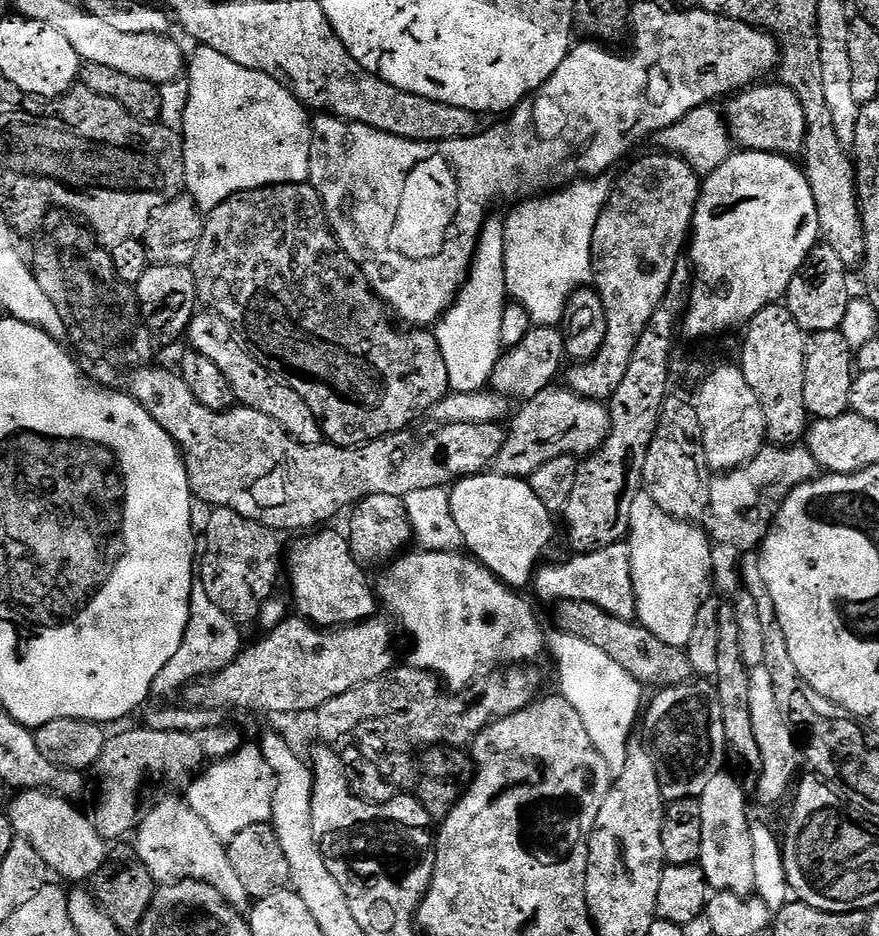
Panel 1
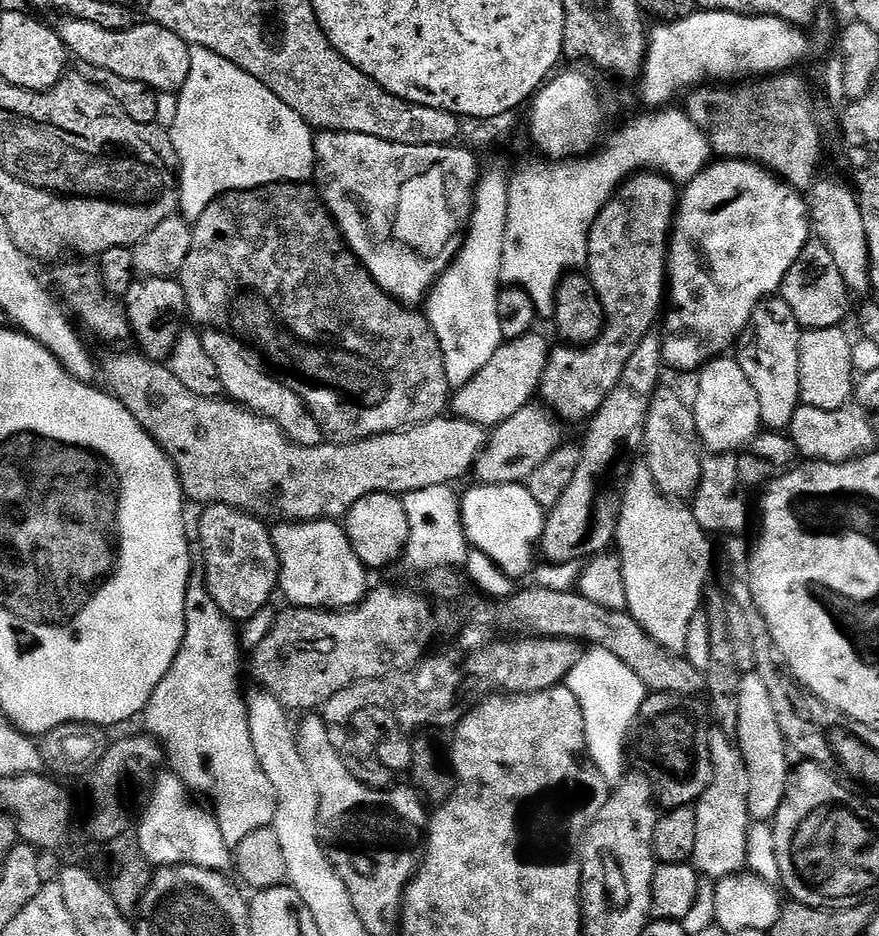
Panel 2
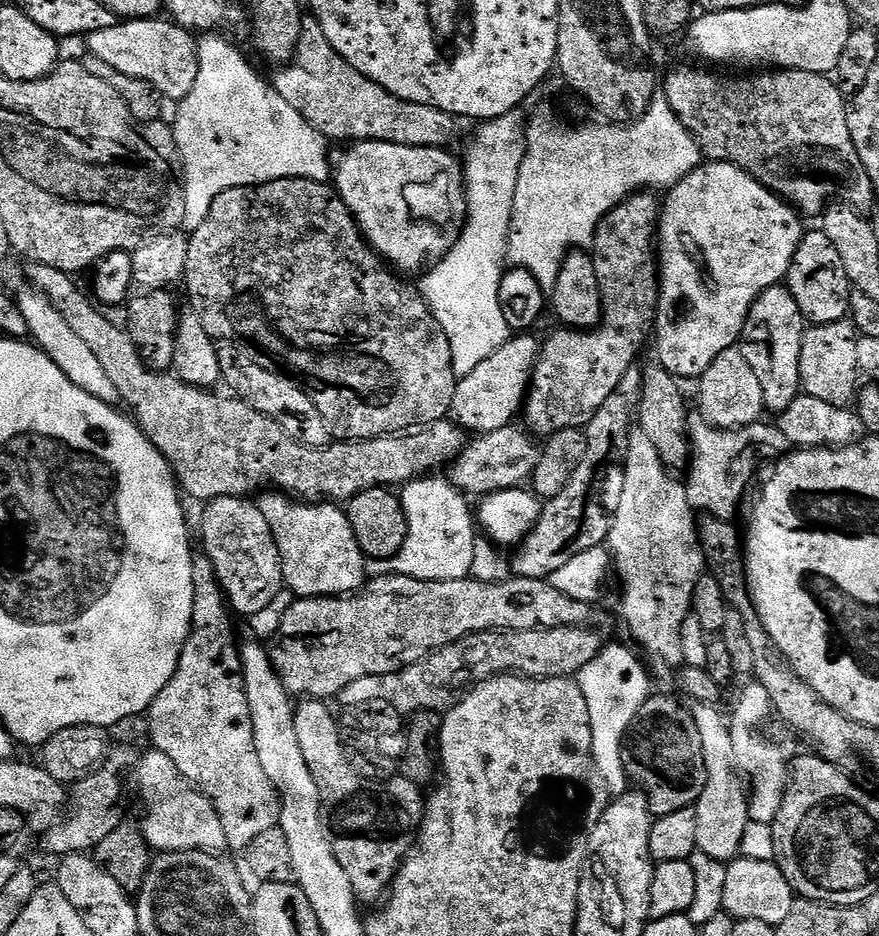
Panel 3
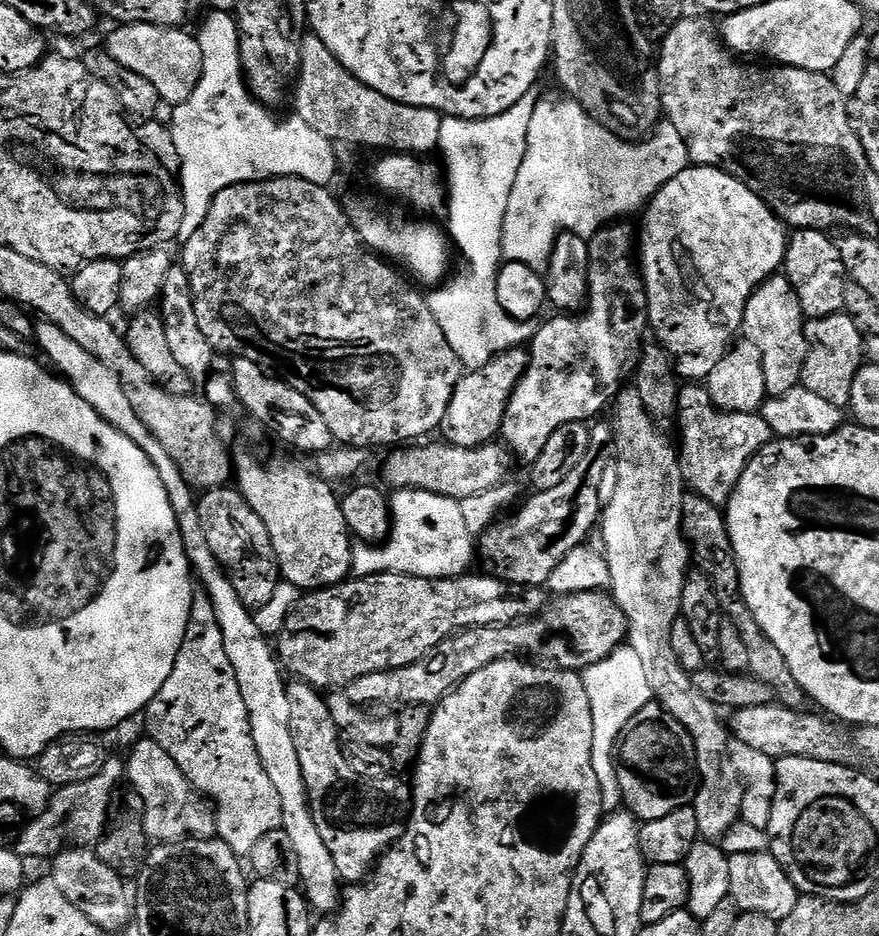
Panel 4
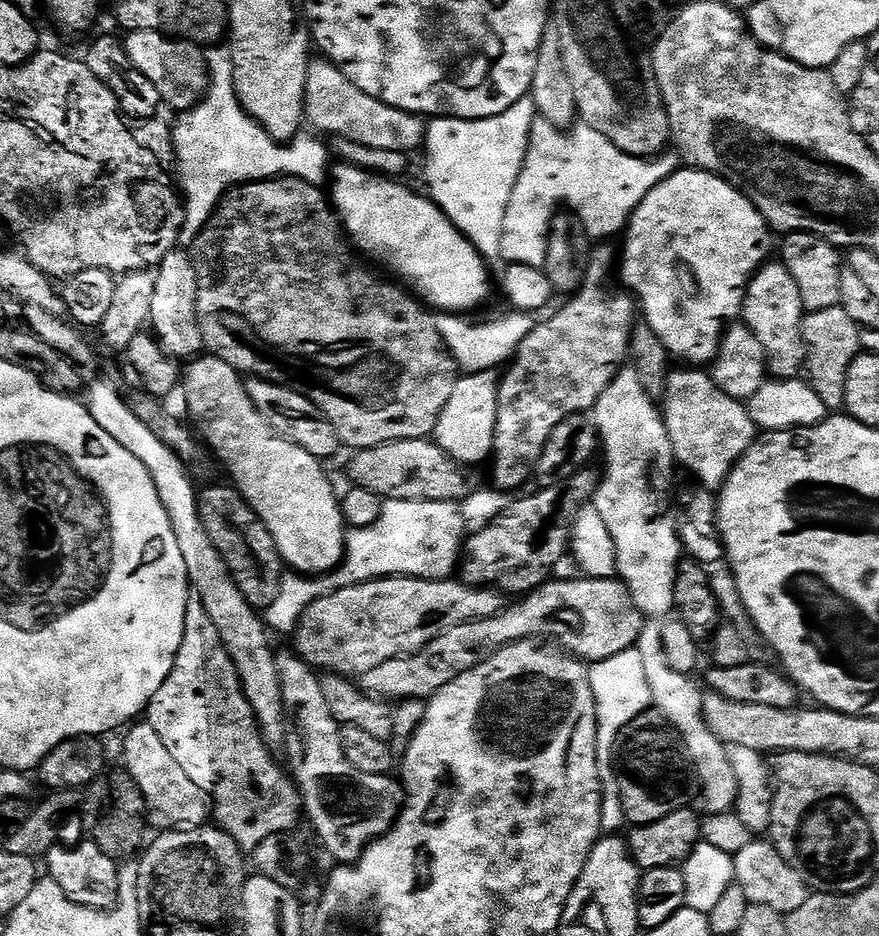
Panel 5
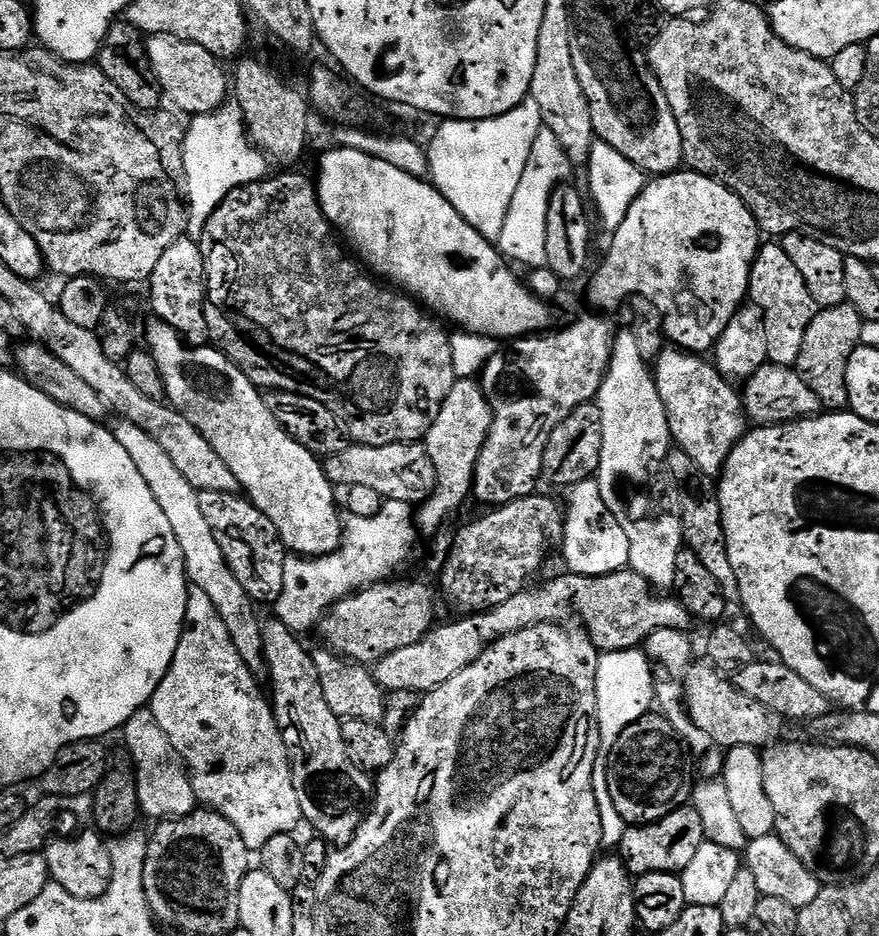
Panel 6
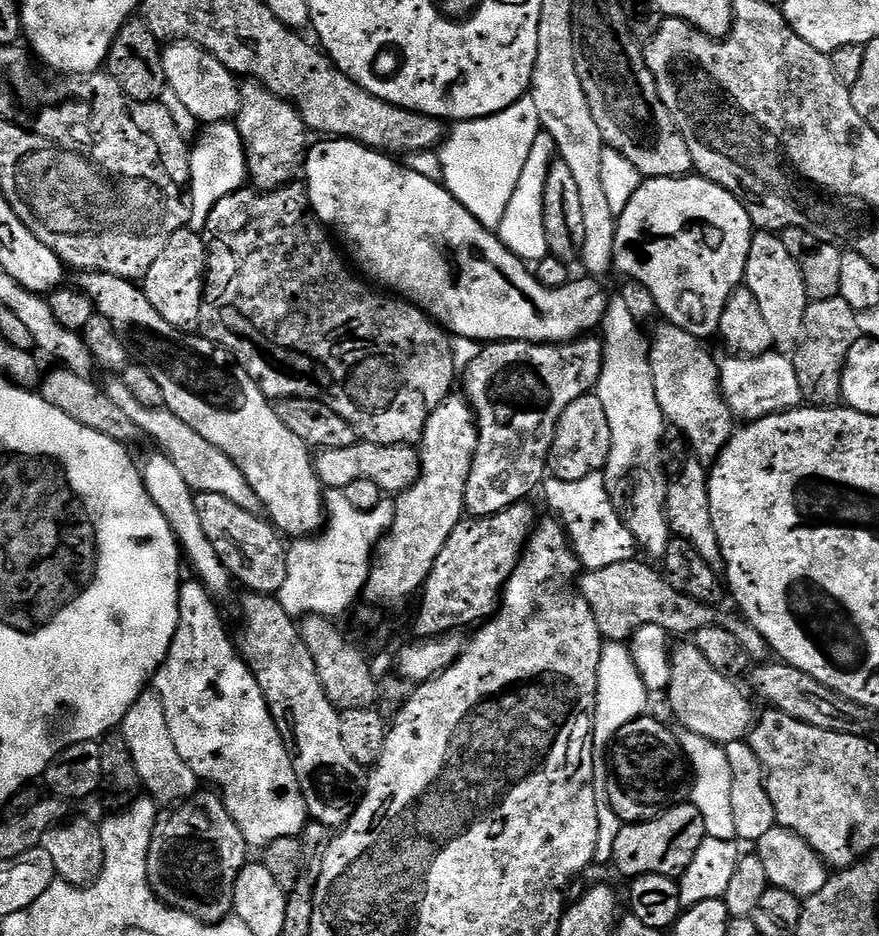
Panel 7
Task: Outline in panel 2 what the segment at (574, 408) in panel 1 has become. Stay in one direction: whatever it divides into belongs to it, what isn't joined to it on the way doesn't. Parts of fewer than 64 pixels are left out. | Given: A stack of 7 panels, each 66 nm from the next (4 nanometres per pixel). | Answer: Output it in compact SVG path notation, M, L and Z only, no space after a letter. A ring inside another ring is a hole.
M533 402L526 405L514 418L496 425L494 435L489 439L487 450L476 460L475 479L481 484L524 484L566 443L564 436L565 421L553 414L543 403Z

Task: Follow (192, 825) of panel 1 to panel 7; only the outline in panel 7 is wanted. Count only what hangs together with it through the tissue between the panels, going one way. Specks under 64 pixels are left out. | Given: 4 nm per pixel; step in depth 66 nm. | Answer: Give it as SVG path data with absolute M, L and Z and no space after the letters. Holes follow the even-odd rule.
M145 690L136 699L134 706L130 706L122 725L122 735L134 758L141 789L157 805L175 806L187 800L189 796L196 795L198 791L196 775L194 770L190 770L190 766L186 766L186 762L182 762L178 750L174 750L174 738L170 738L170 728L166 726L162 702L155 691Z

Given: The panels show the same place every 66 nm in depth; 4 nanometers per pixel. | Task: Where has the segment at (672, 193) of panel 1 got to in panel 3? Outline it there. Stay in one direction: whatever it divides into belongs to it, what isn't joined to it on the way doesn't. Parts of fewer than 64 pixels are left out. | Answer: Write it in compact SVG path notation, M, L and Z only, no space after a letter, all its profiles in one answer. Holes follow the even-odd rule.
M652 190L635 192L598 222L590 255L594 274L598 274L604 313L596 328L559 330L543 341L522 409L529 433L547 438L563 428L587 428L602 402L614 394L626 370L637 363L644 343L653 339L660 297L658 225L662 207L656 196Z

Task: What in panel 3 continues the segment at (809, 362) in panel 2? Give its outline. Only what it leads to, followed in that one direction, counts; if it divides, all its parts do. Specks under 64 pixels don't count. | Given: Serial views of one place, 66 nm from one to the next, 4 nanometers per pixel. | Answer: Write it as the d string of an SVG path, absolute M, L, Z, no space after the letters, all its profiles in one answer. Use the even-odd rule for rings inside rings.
M845 318L833 324L818 324L805 331L800 359L800 386L803 395L830 402L830 406L847 408L858 395L859 380L862 380L862 373L858 366L858 333L851 319Z

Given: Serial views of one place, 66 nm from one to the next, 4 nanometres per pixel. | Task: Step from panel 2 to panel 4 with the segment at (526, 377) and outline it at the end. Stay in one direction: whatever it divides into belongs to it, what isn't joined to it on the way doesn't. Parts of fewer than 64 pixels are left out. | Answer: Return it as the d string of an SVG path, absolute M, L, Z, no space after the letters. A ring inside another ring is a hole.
M524 346L507 348L490 362L486 362L486 366L473 368L461 375L442 425L443 439L447 443L463 448L481 448L484 444L493 443L501 435L506 406L510 402L514 386L528 368L528 353L529 349Z

